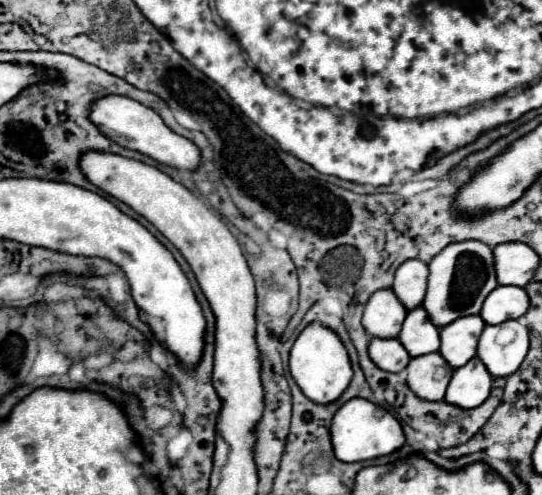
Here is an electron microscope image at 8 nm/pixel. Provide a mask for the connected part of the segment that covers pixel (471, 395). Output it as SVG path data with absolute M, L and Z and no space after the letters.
M471 358L465 366L453 370L445 402L463 410L477 408L487 400L491 386L493 386L493 376L487 372L487 368L479 358Z

